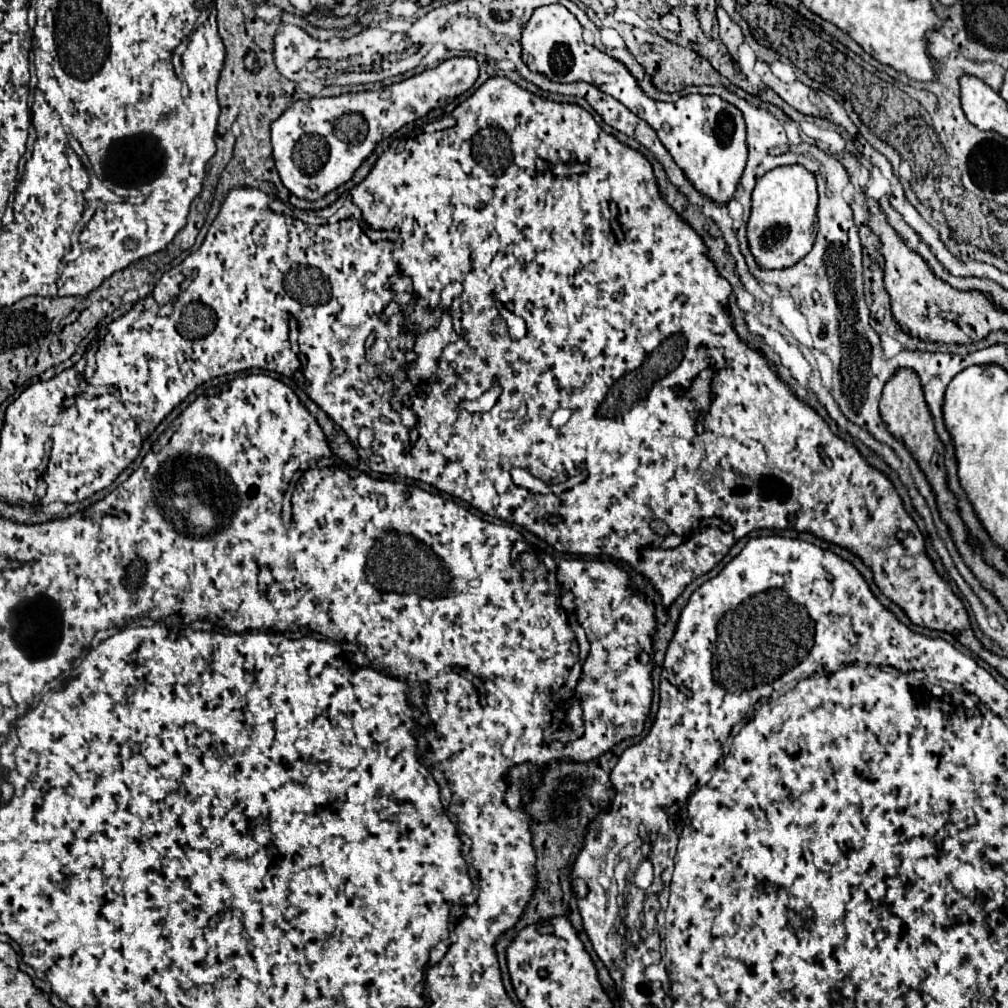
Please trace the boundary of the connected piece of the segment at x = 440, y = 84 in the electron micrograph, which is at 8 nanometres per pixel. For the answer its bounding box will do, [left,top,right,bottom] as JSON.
[272,57,478,201]

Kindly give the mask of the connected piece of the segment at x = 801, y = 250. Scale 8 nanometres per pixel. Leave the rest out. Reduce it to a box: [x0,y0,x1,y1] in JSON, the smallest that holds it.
[746,165,816,269]

